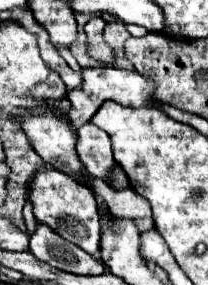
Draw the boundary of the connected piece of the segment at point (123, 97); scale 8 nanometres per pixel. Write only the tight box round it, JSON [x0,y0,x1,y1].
[67,66,155,130]

